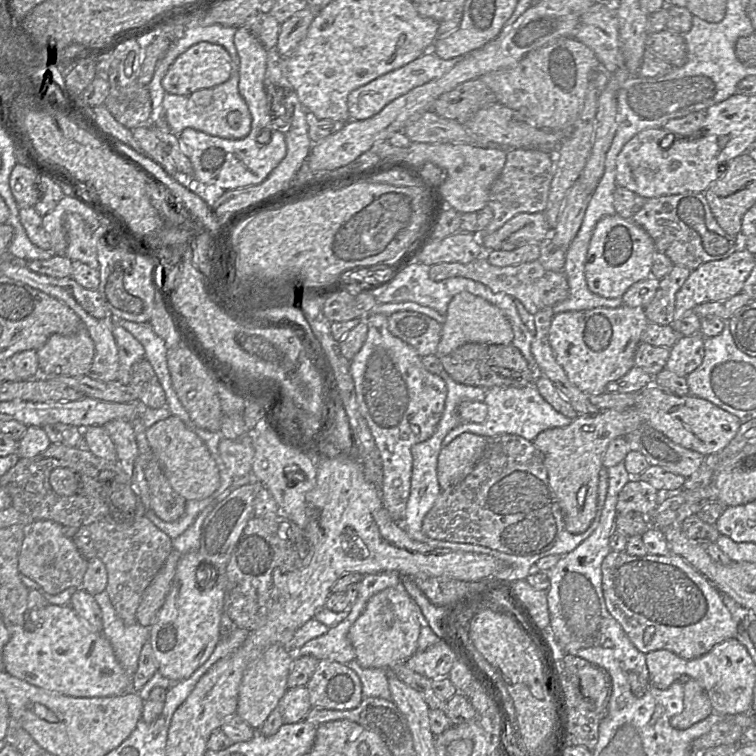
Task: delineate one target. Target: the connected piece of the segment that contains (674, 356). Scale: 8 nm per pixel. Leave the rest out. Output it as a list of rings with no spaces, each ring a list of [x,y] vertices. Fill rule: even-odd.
[[[700,333],[679,336],[677,342],[670,348],[665,369],[680,377],[689,375],[703,361],[704,339]]]

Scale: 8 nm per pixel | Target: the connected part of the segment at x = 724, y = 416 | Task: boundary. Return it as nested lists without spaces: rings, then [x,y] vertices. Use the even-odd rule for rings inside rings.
[[[651,384],[638,393],[636,402],[623,410],[606,410],[593,415],[578,415],[568,426],[547,429],[533,440],[543,454],[550,486],[564,514],[565,530],[585,532],[597,512],[599,474],[609,443],[626,437],[642,424],[648,424],[673,443],[703,456],[724,449],[735,437],[741,421],[713,403],[692,396],[676,396]]]

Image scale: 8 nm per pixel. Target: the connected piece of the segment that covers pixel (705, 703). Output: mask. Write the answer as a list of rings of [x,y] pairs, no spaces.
[[[689,678],[684,685],[684,707],[680,714],[672,717],[673,728],[683,730],[707,718],[713,712],[710,699],[702,686]]]

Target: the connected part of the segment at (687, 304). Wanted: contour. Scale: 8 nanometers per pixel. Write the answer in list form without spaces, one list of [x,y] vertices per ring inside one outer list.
[[[739,250],[723,260],[707,262],[691,271],[691,274],[676,293],[675,312],[672,326],[686,314],[703,303],[724,301],[742,292],[743,286],[755,264],[755,255],[747,250]]]

